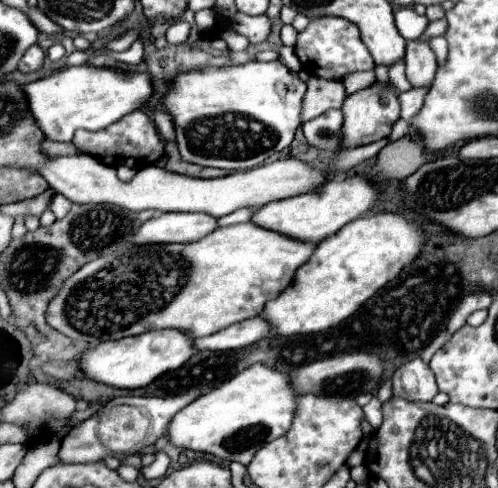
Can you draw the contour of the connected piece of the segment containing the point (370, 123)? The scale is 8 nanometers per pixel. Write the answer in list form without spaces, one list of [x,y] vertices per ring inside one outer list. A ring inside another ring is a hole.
[[[374,82],[370,88],[360,90],[350,94],[344,100],[342,106],[344,112],[344,144],[346,148],[356,148],[368,142],[376,142],[380,138],[386,138],[394,126],[394,122],[400,118],[400,104],[398,104],[398,92],[394,84],[384,84],[384,82]]]

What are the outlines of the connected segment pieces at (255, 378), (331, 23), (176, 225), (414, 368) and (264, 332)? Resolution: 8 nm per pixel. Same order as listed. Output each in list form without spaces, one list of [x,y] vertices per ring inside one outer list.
[[[254,364],[248,370],[242,370],[240,374],[232,376],[222,386],[210,390],[208,394],[196,398],[186,408],[182,408],[168,426],[168,440],[182,450],[208,452],[218,458],[238,460],[246,466],[264,444],[268,444],[268,442],[284,436],[284,432],[288,432],[288,428],[292,426],[292,420],[296,416],[298,396],[300,394],[292,388],[292,384],[288,384],[286,372],[280,372],[280,370],[269,368],[264,364]]]
[[[334,16],[314,18],[308,24],[308,28],[298,34],[296,54],[306,72],[310,72],[312,76],[328,78],[328,80],[340,80],[342,76],[346,76],[350,72],[370,70],[370,64],[372,64],[370,52],[360,38],[358,26],[344,18],[334,18]]]
[[[164,212],[150,218],[140,226],[132,244],[170,244],[170,242],[196,242],[218,228],[216,218],[204,212],[182,214]]]
[[[420,358],[406,362],[392,376],[392,396],[412,402],[430,402],[438,394],[432,370]]]
[[[256,316],[240,324],[232,324],[212,336],[196,338],[194,344],[198,350],[236,350],[266,338],[270,332],[272,332],[272,324],[264,320],[264,316]]]

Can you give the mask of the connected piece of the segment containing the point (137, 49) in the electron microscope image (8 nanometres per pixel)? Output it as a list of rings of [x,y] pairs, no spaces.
[[[138,38],[128,50],[121,53],[108,51],[108,53],[119,62],[136,65],[143,59],[143,50],[143,42]]]

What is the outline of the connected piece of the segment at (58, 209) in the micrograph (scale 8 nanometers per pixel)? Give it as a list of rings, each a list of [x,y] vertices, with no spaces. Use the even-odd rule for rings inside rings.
[[[60,194],[54,198],[54,202],[52,202],[52,206],[50,206],[50,210],[54,212],[54,216],[56,216],[56,220],[60,220],[60,218],[64,218],[66,214],[68,214],[68,210],[70,210],[70,206],[72,206],[72,202],[68,202],[66,198],[62,198]]]

